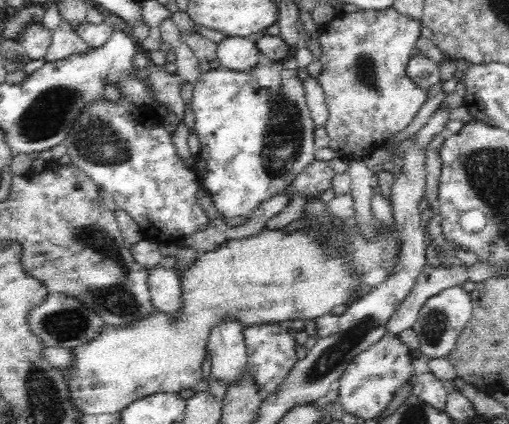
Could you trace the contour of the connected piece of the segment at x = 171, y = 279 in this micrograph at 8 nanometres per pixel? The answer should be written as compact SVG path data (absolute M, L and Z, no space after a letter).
M157 264L150 271L148 280L152 305L165 316L177 315L184 309L184 291L174 268L163 268Z

